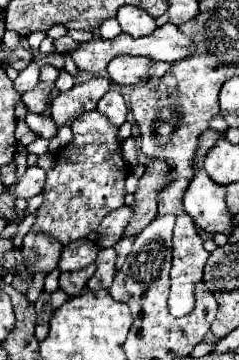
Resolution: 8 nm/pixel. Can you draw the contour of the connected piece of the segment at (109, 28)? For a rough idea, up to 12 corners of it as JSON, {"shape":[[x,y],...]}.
{"shape":[[115,18],[99,26],[101,38],[115,38],[121,28]]}

